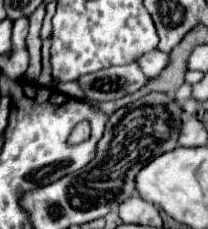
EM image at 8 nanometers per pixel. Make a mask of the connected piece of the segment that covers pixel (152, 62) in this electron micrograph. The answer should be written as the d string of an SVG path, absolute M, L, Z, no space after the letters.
M157 49L145 53L143 57L137 59L137 65L143 69L143 73L147 73L147 77L155 77L163 71L163 67L167 65L169 61L169 55L167 53L161 53Z

